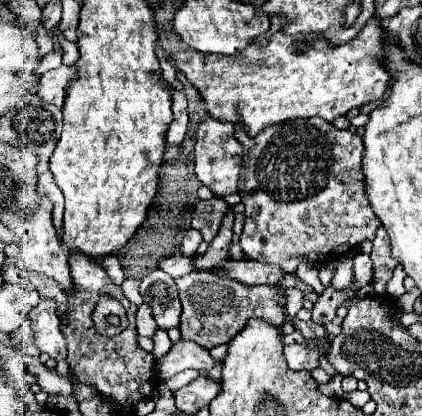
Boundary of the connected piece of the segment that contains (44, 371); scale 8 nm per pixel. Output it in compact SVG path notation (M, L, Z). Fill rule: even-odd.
M28 356L28 372L32 372L34 376L38 376L38 386L46 392L46 394L72 394L72 382L68 378L62 378L56 370L48 370L40 358L30 358Z

